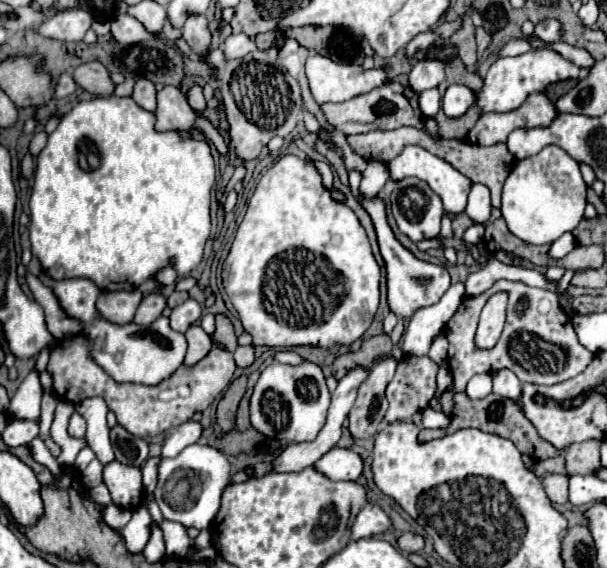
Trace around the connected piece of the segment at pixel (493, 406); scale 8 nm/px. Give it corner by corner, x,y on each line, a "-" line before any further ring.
454,393
454,411
450,417
450,427
448,429
422,429
418,439
420,441
438,439
438,437
444,437
446,433
454,433
464,427
474,427
474,429
480,429
486,433
506,437
506,439
514,441
514,445
520,449
520,453
528,455
528,419
522,413
520,401
512,401
512,399
506,399
500,395
488,395
484,399
470,399
466,393

